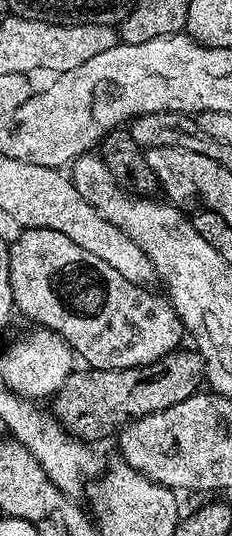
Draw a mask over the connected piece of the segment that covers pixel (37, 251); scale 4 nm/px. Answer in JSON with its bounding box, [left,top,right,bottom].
[19,229,186,369]

